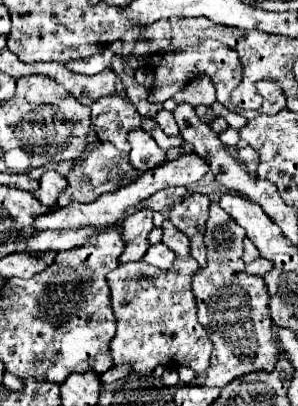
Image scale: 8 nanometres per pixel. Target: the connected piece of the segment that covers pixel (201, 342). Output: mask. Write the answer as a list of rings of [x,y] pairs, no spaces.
[[[176,258],[168,270],[140,260],[120,264],[108,274],[112,310],[118,324],[118,332],[110,346],[116,366],[130,362],[132,374],[152,374],[158,364],[170,370],[188,366],[196,374],[202,374],[210,366],[212,342],[196,320],[196,302],[190,288],[196,270],[198,262],[194,258]]]

